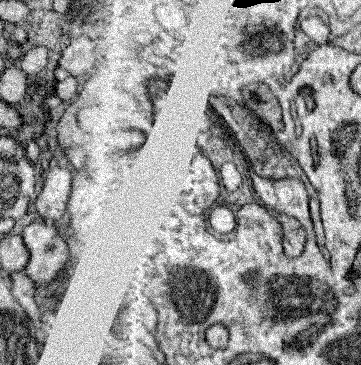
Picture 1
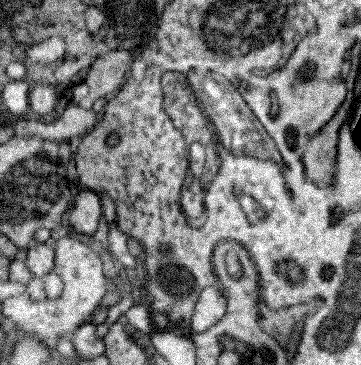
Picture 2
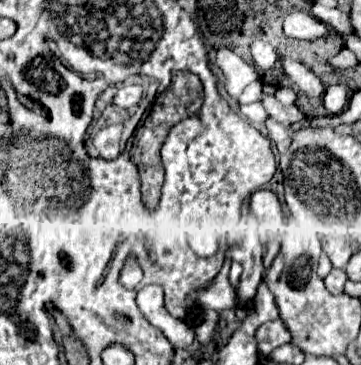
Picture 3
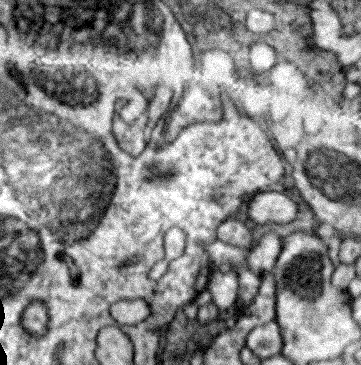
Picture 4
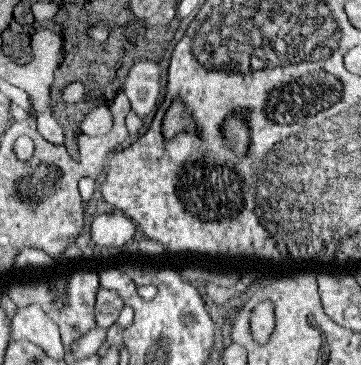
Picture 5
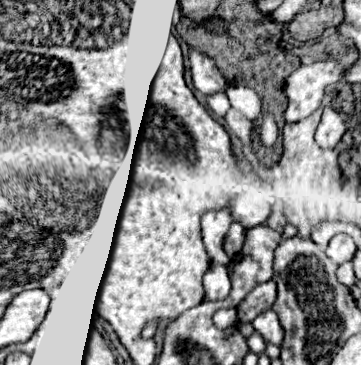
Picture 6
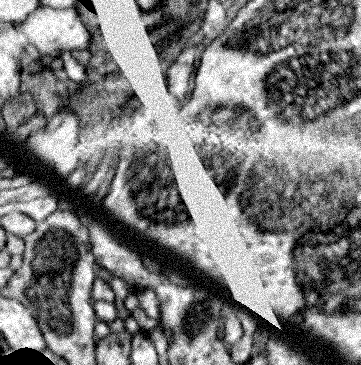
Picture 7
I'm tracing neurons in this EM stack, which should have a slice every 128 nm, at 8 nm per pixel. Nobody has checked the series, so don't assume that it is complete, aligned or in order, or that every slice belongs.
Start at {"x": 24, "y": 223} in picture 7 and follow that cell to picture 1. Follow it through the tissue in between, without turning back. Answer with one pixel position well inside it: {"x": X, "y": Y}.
{"x": 10, "y": 254}

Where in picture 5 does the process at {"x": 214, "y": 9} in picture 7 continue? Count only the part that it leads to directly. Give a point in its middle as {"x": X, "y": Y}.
{"x": 187, "y": 6}

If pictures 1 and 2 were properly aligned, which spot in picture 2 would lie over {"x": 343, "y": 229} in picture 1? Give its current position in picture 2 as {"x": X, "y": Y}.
{"x": 323, "y": 208}

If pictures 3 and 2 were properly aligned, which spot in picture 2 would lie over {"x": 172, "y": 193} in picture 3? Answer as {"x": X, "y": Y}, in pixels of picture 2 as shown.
{"x": 178, "y": 198}

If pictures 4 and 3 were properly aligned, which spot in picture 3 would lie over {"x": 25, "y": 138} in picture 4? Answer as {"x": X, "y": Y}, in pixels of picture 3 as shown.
{"x": 5, "y": 133}

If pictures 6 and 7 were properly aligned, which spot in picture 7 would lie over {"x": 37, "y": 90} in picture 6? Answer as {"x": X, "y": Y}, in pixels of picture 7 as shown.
{"x": 310, "y": 101}

